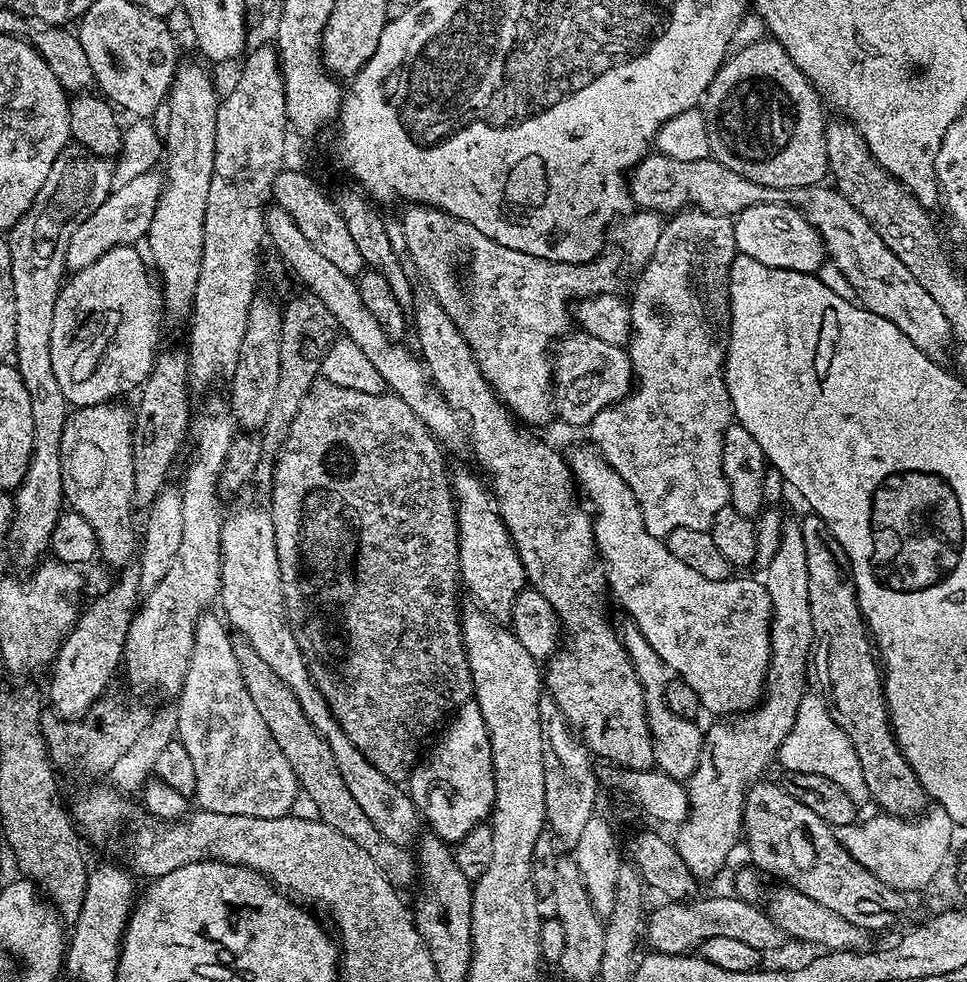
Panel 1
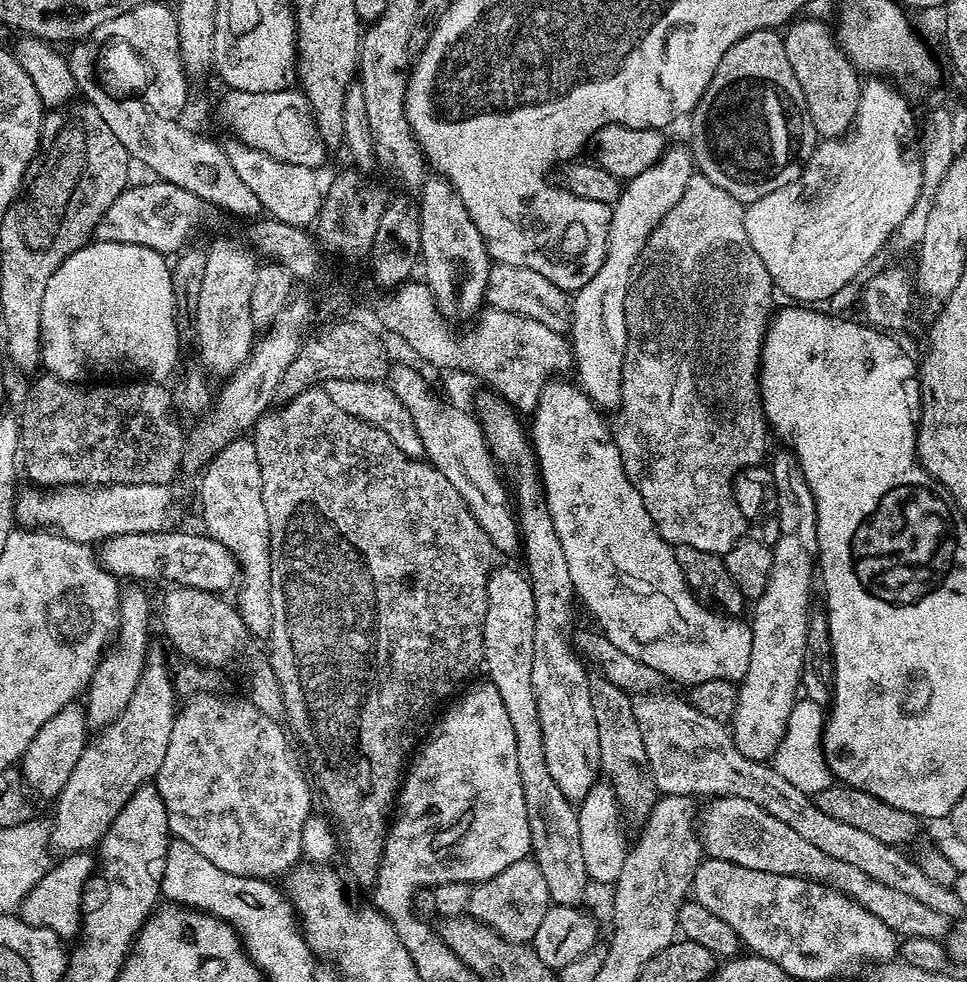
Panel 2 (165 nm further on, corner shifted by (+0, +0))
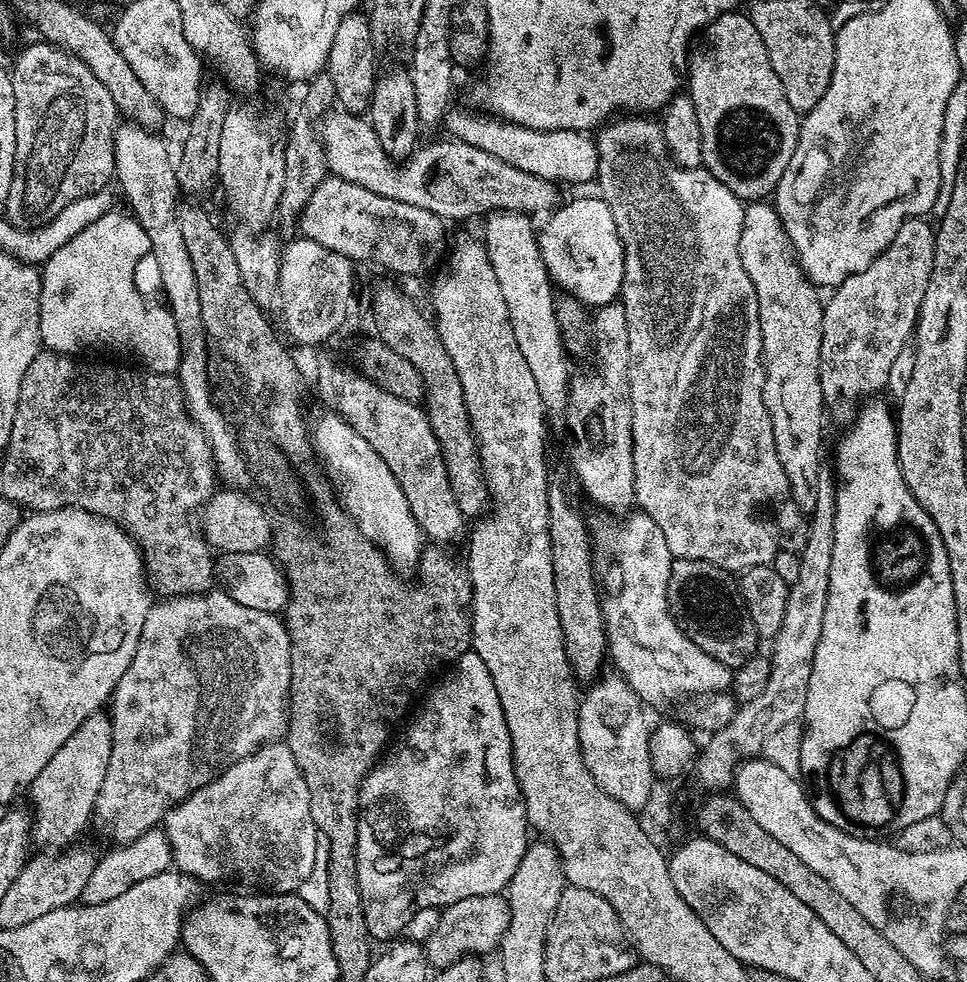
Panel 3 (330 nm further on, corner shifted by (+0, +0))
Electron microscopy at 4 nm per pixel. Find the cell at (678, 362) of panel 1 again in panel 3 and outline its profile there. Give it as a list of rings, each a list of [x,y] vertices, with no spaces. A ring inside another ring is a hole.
[[[621,115],[619,118],[605,123],[603,127],[595,133],[594,139],[596,141],[596,180],[598,181],[598,185],[600,184],[598,195],[609,204],[610,211],[614,216],[614,222],[617,223],[618,234],[621,236],[621,244],[624,247],[625,252],[625,276],[622,291],[622,303],[626,310],[626,330],[630,334],[628,393],[630,394],[630,402],[632,403],[632,457],[634,458],[634,490],[636,491],[636,495],[634,497],[635,503],[639,505],[643,512],[645,512],[650,518],[654,518],[654,522],[658,522],[658,526],[662,530],[662,534],[666,534],[666,546],[670,550],[670,554],[676,560],[699,560],[701,564],[714,564],[721,570],[727,570],[727,568],[729,568],[733,574],[739,574],[746,568],[762,566],[763,564],[771,564],[778,549],[777,541],[773,536],[773,525],[771,523],[763,524],[762,521],[755,520],[752,515],[755,514],[756,508],[762,507],[763,504],[768,504],[771,500],[776,502],[781,498],[787,497],[790,489],[786,482],[786,470],[782,470],[782,462],[778,462],[778,450],[774,450],[774,434],[772,433],[772,427],[770,426],[770,418],[766,414],[766,406],[762,402],[762,386],[764,385],[764,355],[762,354],[762,330],[760,329],[760,319],[758,318],[757,295],[754,294],[754,284],[750,282],[750,274],[746,274],[746,270],[742,270],[742,254],[738,254],[738,242],[742,238],[742,222],[744,221],[744,209],[746,207],[745,201],[739,200],[733,192],[726,190],[726,186],[722,186],[722,182],[718,182],[718,178],[714,178],[710,175],[707,168],[703,166],[697,166],[697,168],[679,168],[678,165],[671,164],[671,162],[664,157],[666,141],[661,121],[653,118],[651,115]]]

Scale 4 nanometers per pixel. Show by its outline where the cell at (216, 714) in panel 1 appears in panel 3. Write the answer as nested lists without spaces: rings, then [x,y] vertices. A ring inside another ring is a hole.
[[[269,742],[263,746],[254,755],[242,758],[238,762],[234,762],[231,766],[224,769],[223,772],[217,774],[213,780],[206,786],[202,786],[197,792],[191,792],[185,800],[172,805],[168,811],[168,815],[162,821],[162,827],[168,841],[172,847],[173,865],[184,875],[192,876],[201,883],[207,882],[224,882],[226,880],[240,880],[250,884],[258,884],[266,886],[273,893],[290,892],[295,893],[310,876],[314,870],[314,854],[316,853],[316,823],[310,814],[310,790],[306,790],[306,782],[304,775],[300,772],[298,762],[294,762],[294,754],[289,750],[287,743]]]

